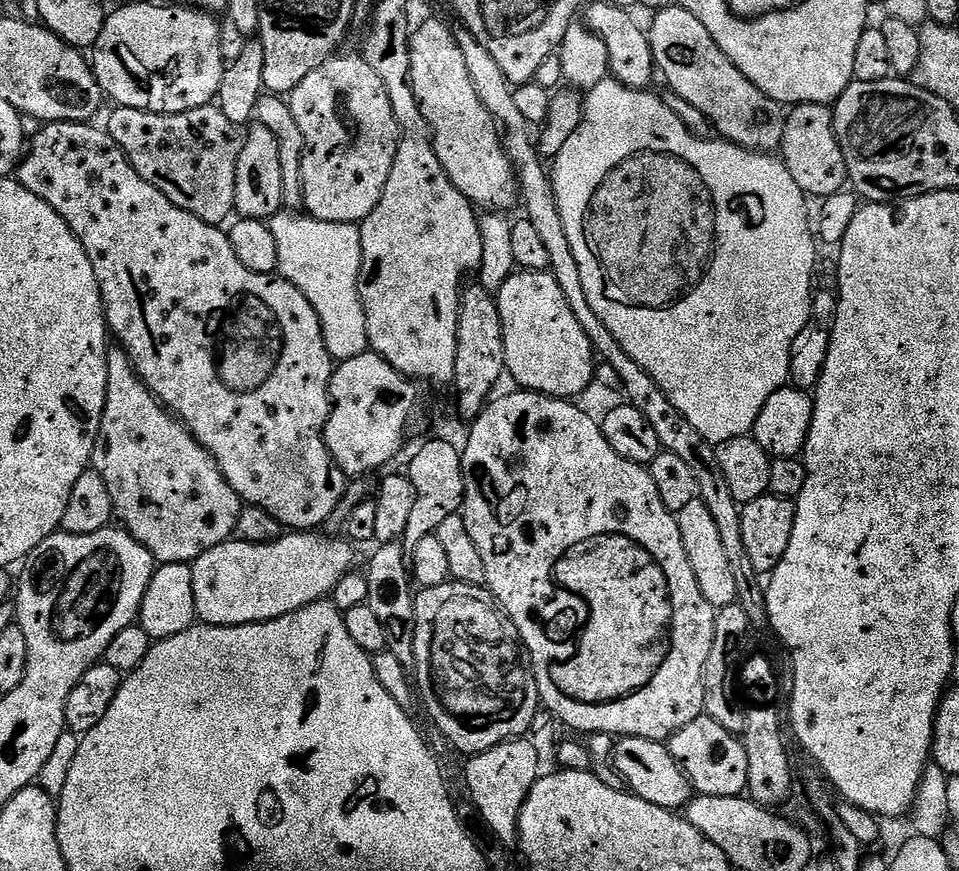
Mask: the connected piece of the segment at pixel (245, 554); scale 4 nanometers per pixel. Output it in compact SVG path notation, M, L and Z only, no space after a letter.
M296 530L291 534L284 534L280 539L274 541L273 543L263 543L263 544L251 544L248 541L241 540L239 538L233 538L227 540L224 544L219 544L214 550L210 550L206 554L199 556L196 561L192 564L192 577L194 578L194 606L196 607L197 617L205 625L214 628L237 628L243 624L265 624L271 620L277 620L282 618L286 614L291 612L297 612L302 610L306 606L311 604L317 604L319 600L331 597L332 592L338 586L339 582L348 572L353 571L354 565L352 564L356 560L356 556L352 551L354 551L353 545L349 543L347 539L336 538L333 539L331 535L323 534L324 536L316 536L320 534L313 534L308 530Z

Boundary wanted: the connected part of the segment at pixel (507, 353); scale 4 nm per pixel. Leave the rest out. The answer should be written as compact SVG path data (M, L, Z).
M516 270L507 282L495 293L498 314L502 318L502 338L504 339L504 367L509 377L517 380L521 389L538 392L545 398L571 401L572 396L580 396L594 384L594 353L586 330L578 326L562 286L558 286L551 271L526 272Z

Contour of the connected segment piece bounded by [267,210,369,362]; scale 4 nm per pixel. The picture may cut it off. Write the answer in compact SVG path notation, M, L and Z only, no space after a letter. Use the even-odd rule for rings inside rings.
M281 210L267 221L268 228L278 242L278 272L289 280L314 306L326 350L333 361L343 362L358 358L369 351L366 334L366 314L360 297L360 267L362 238L355 224L331 224L307 214Z

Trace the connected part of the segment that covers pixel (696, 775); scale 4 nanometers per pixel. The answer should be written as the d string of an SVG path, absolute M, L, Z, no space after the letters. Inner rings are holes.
M701 714L694 722L668 737L668 749L678 766L684 769L695 791L701 796L743 796L748 786L748 755L743 739L726 730L714 718Z

